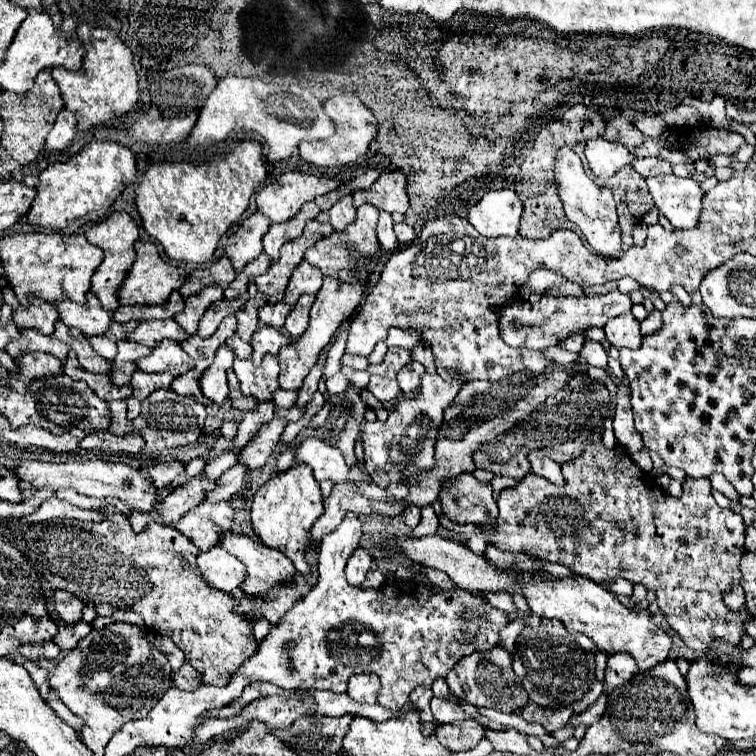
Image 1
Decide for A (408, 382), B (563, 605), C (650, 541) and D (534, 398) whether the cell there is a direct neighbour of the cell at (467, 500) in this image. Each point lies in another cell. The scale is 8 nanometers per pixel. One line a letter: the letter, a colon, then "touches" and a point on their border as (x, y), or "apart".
A: apart
B: apart
C: touches (495, 516)
D: touches (462, 471)

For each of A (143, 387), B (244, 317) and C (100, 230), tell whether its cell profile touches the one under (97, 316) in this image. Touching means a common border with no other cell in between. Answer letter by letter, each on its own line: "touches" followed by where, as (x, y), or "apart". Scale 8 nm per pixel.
A: apart
B: apart
C: touches (99, 302)

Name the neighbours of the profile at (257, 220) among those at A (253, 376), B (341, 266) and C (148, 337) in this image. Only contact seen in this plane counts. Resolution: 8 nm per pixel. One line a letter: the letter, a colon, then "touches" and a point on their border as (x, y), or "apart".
A: apart
B: apart
C: apart

